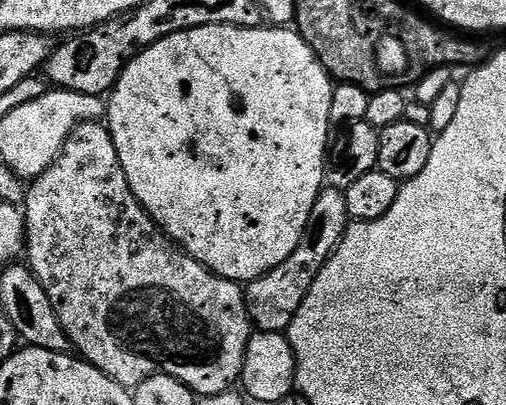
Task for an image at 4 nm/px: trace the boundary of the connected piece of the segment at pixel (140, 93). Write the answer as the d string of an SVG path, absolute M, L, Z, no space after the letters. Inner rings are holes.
M230 25L195 27L167 35L154 45L146 45L138 57L130 59L119 75L117 84L108 94L107 124L115 143L115 151L119 155L119 163L127 175L127 183L139 203L153 216L153 222L212 273L218 273L229 281L248 283L279 267L279 263L286 261L305 238L311 207L315 207L317 196L326 184L325 159L331 144L329 129L331 130L331 95L334 84L329 72L321 66L321 60L313 54L301 34L292 28L244 29Z

